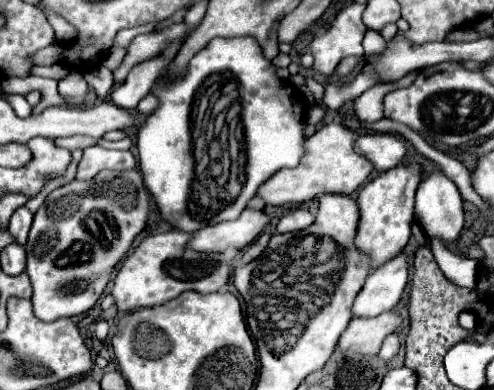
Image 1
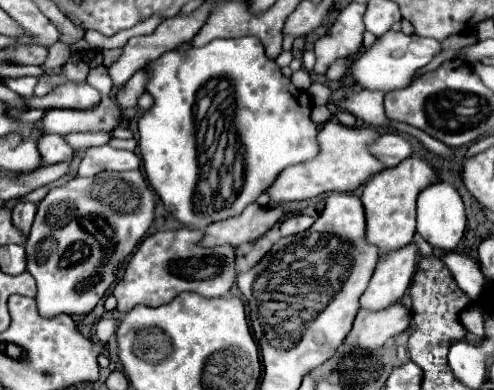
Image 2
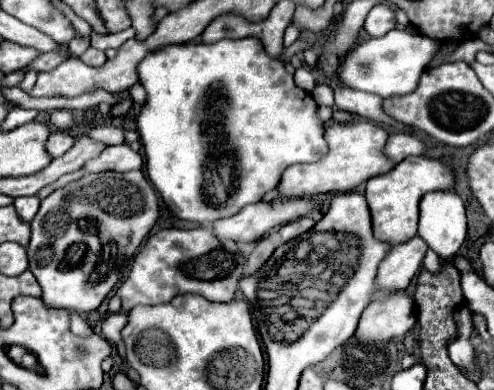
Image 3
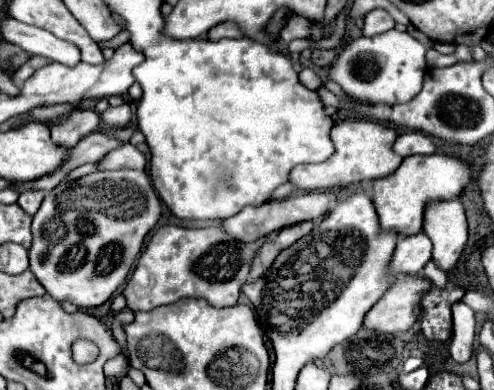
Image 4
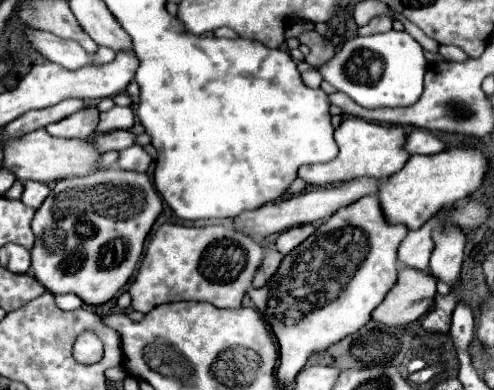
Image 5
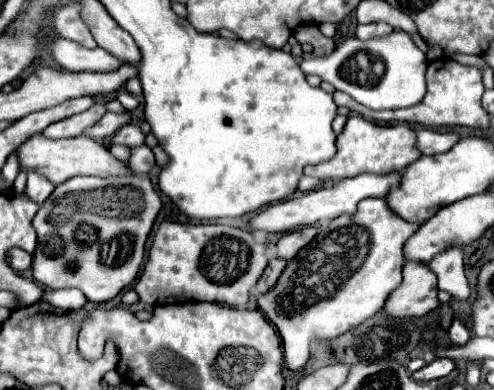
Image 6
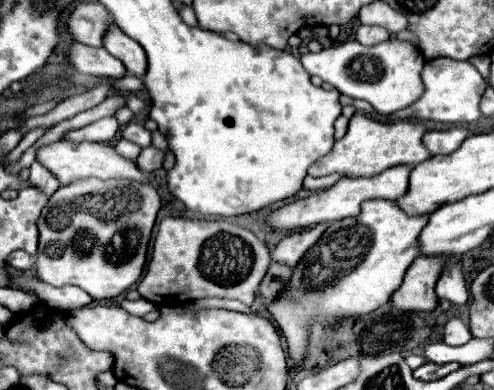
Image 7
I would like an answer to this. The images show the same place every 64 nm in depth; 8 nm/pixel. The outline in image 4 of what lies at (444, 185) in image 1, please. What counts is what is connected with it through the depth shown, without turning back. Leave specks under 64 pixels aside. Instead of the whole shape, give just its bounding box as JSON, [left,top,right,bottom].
[422,198,468,274]

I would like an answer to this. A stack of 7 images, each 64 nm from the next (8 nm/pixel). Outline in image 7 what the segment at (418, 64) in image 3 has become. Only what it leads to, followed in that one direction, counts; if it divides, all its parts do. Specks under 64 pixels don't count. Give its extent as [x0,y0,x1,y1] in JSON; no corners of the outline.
[300,38,426,114]

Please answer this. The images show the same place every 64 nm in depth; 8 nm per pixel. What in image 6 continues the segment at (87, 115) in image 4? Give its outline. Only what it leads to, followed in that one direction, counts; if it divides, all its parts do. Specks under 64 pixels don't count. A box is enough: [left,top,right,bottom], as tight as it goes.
[42,102,106,140]

